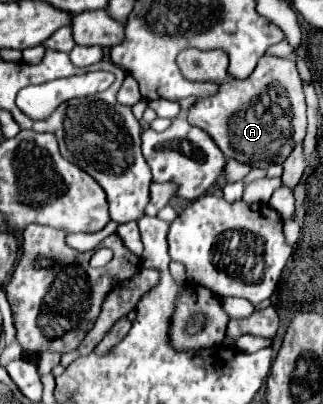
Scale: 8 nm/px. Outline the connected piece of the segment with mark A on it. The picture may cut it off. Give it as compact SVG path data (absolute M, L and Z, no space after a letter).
M185 48L183 54L177 56L177 66L187 80L214 82L219 86L215 96L199 98L189 108L187 120L205 130L227 158L245 162L253 168L269 168L271 164L285 162L293 146L303 140L307 128L305 94L295 62L289 58L263 56L253 74L245 80L231 78L227 74L228 63L227 54L219 49L203 51Z

